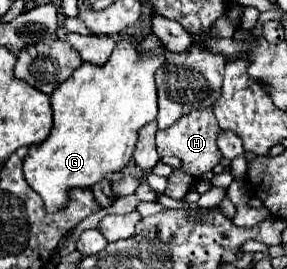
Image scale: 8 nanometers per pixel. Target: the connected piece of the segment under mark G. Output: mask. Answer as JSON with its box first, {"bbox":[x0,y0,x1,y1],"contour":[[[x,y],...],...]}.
{"bbox":[23,38,163,214],"contour":[[[123,38],[101,70],[85,62],[57,86],[51,98],[51,134],[45,142],[31,146],[23,158],[25,180],[43,198],[49,214],[69,204],[69,192],[73,188],[91,188],[107,174],[121,172],[129,164],[141,126],[157,118],[153,74],[163,62],[163,56],[141,54],[137,42]]]}

